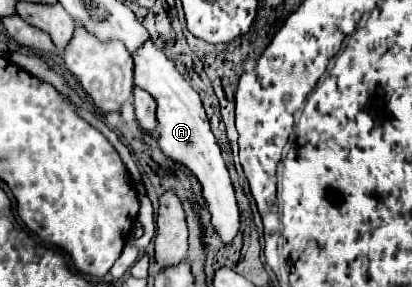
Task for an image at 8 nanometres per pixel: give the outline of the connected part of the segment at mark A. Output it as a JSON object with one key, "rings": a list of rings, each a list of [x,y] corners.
{"rings":[[[152,41],[144,43],[136,53],[132,53],[132,57],[136,65],[134,67],[136,87],[148,91],[158,103],[158,111],[156,111],[158,125],[160,125],[158,143],[160,143],[162,153],[168,159],[184,165],[188,171],[194,173],[194,177],[198,179],[202,187],[202,197],[206,201],[206,209],[210,211],[212,227],[218,239],[230,245],[240,229],[240,211],[238,211],[238,203],[234,197],[234,187],[232,187],[228,169],[222,159],[220,145],[216,143],[210,131],[208,117],[200,101],[200,95],[184,81],[184,77],[176,71],[174,63]]]}

